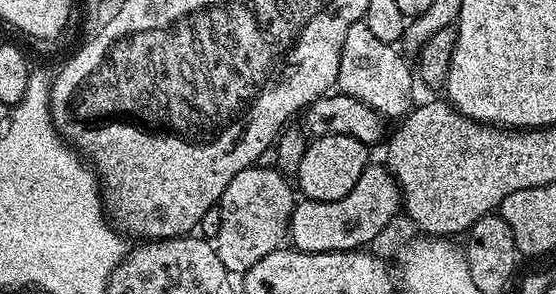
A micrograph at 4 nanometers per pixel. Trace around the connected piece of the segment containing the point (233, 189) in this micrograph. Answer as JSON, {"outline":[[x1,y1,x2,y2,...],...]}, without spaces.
{"outline":[[254,165,235,173,221,194,221,224,215,240,219,261,231,273,244,273,267,253,278,250,289,234,289,218,295,206,290,180,272,166]]}

